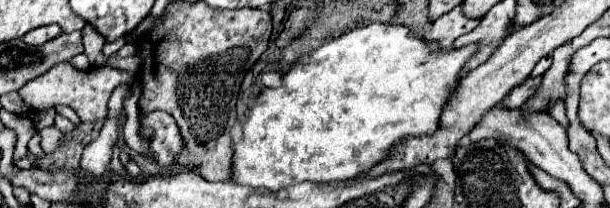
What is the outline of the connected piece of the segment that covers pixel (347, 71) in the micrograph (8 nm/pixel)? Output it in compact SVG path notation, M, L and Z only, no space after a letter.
M370 23L304 53L282 77L280 87L262 89L256 97L250 115L242 123L242 139L232 145L232 181L254 189L264 187L276 191L304 181L330 183L352 179L364 167L372 167L384 155L384 147L396 143L400 135L426 135L428 131L436 131L440 103L456 87L460 67L464 59L472 57L472 51L476 47L442 51L436 43L424 43L424 39L410 35L410 29L404 25Z

